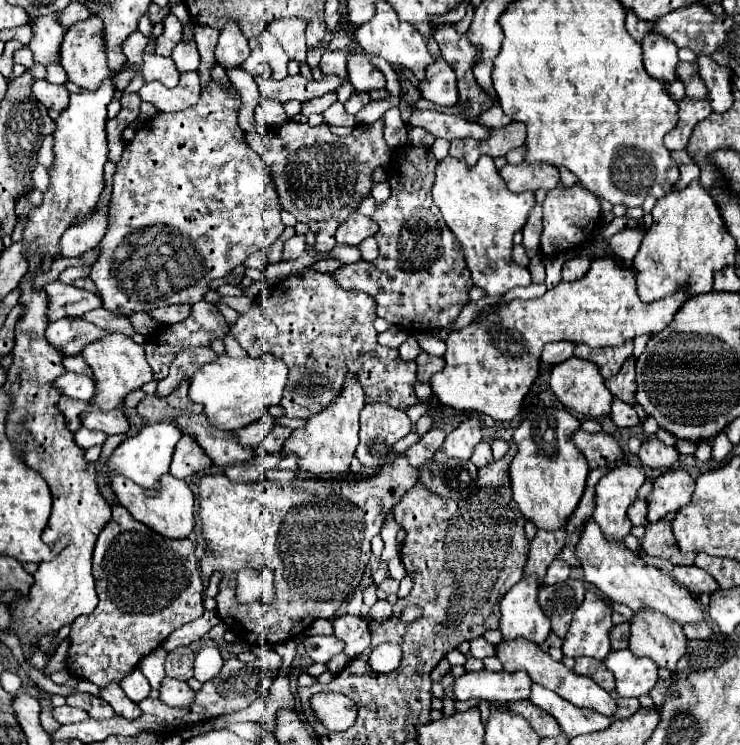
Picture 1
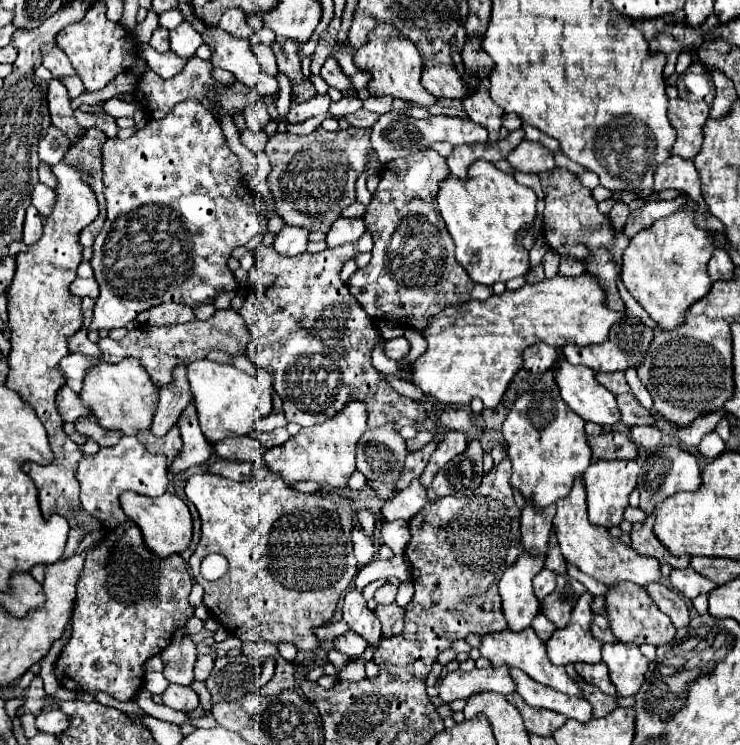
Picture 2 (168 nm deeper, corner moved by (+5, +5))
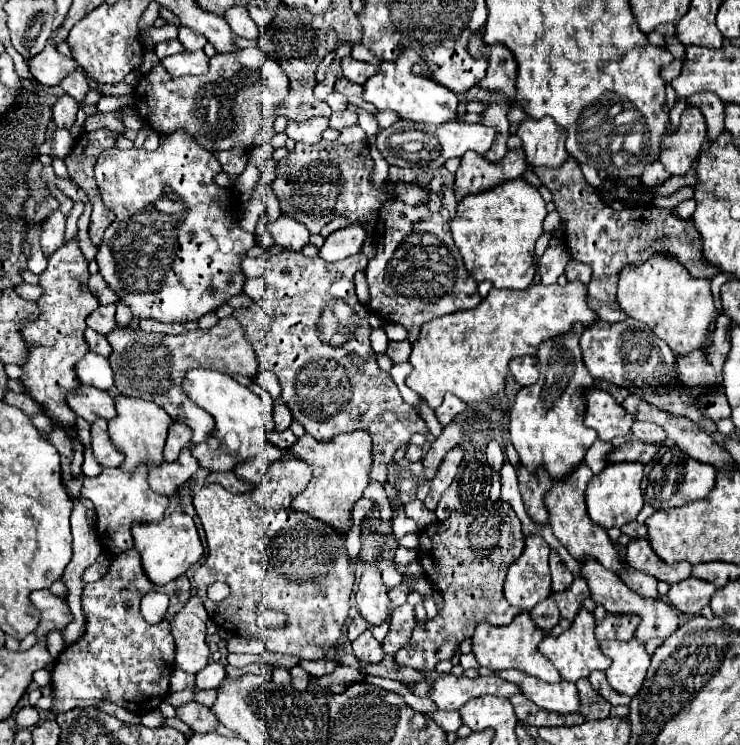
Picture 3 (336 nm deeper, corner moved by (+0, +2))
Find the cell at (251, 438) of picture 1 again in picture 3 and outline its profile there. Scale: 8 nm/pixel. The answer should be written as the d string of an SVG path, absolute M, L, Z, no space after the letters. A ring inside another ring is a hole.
M280 397L274 399L274 423L276 423L276 431L288 429L292 423L292 413L288 413L288 407Z

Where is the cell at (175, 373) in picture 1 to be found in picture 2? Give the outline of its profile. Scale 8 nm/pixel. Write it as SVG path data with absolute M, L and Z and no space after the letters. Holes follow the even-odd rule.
M177 364L173 370L173 380L159 388L159 402L153 416L151 430L155 436L167 434L167 430L179 420L181 412L191 402L191 390L187 380L187 364Z

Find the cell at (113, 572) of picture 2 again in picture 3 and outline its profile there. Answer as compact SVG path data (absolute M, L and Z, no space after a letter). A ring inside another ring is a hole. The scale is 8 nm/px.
M130 549L118 557L114 557L108 573L96 581L96 583L88 583L84 587L82 593L82 611L86 615L86 631L84 635L70 647L66 647L58 661L54 663L52 669L52 697L54 697L54 705L52 705L52 713L66 713L70 709L76 707L88 707L88 705L98 705L100 701L108 701L114 703L126 711L132 711L136 715L144 715L148 711L158 709L158 705L164 701L162 697L168 695L168 685L170 685L170 675L174 671L174 637L170 633L170 617L174 617L186 603L190 597L190 581L186 577L178 577L176 581L156 587L148 581L148 577L142 571L140 565L140 555L136 549ZM148 591L158 591L158 593L166 593L170 599L168 611L164 621L150 625L142 619L140 615L140 601Z

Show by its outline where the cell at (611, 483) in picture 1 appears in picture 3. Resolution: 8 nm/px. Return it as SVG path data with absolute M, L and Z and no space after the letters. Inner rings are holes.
M610 463L598 475L594 475L586 487L586 507L588 515L596 525L604 529L622 527L630 521L636 521L638 513L644 507L640 481L644 477L644 467L640 463Z

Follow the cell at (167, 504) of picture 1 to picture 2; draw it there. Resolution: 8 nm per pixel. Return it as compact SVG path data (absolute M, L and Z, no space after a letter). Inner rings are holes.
M123 492L119 496L121 500L121 508L127 514L127 518L131 518L137 526L141 526L143 538L147 542L147 546L151 546L151 550L155 550L159 556L169 556L175 552L183 552L189 542L191 542L191 514L187 504L173 492L165 492L163 496L151 498L151 496L143 496L137 492Z

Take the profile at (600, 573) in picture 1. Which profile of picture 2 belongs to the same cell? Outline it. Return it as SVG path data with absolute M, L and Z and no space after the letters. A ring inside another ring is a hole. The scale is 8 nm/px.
M577 478L571 494L557 502L557 514L555 514L555 530L557 540L561 546L561 552L565 560L573 566L577 566L581 572L589 574L597 582L603 582L605 586L617 586L623 580L629 580L639 586L647 586L651 582L661 582L661 570L659 562L649 556L641 556L635 550L631 550L629 544L609 534L609 530L593 526L587 518L587 502L585 502L585 486L583 480Z

